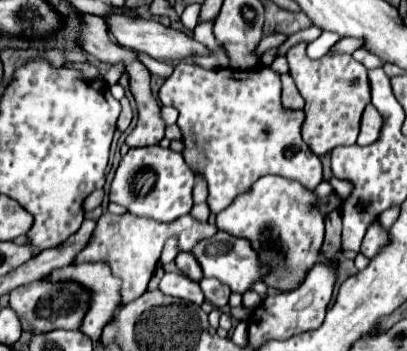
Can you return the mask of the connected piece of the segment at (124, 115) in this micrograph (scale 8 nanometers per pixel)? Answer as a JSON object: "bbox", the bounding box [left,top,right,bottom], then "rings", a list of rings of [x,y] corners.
{"bbox":[117,97,133,131],"rings":[[[123,97],[121,99],[121,115],[119,115],[119,121],[117,121],[117,129],[125,131],[129,127],[129,123],[131,123],[131,119],[133,119],[133,113],[131,113],[129,101],[127,101],[127,97]]]}

